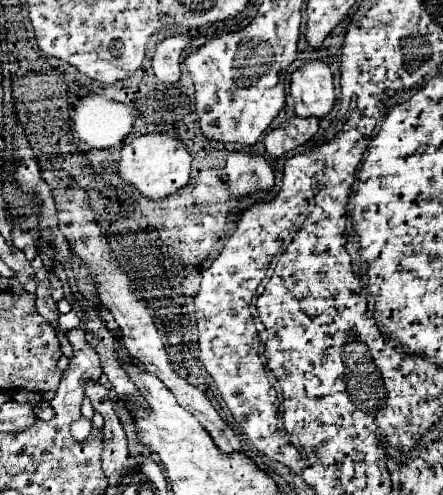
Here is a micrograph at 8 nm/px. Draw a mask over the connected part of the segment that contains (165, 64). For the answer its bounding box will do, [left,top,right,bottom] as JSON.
[153,34,189,84]

